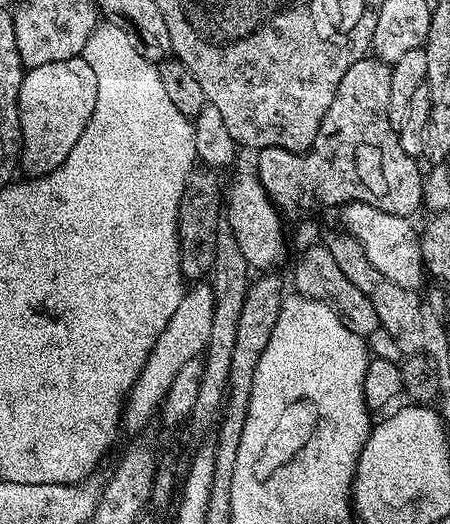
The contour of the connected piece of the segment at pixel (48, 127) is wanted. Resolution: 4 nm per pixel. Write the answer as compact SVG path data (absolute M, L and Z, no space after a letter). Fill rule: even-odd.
M73 56L60 62L48 62L44 66L29 69L20 82L20 98L18 99L18 113L22 127L21 171L23 173L26 171L27 177L37 178L47 176L52 170L56 170L56 166L60 166L64 158L72 154L72 146L80 142L80 134L84 134L95 110L96 73L81 56Z

